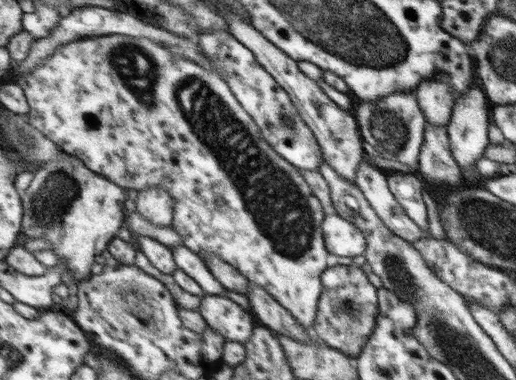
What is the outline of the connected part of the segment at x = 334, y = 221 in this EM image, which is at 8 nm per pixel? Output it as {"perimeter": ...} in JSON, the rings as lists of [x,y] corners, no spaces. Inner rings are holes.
{"perimeter":[[[327,215],[325,222],[322,223],[322,232],[325,236],[326,248],[335,256],[359,256],[364,254],[368,246],[367,237],[362,229],[359,229],[353,221],[347,221],[345,217],[335,215]]]}

